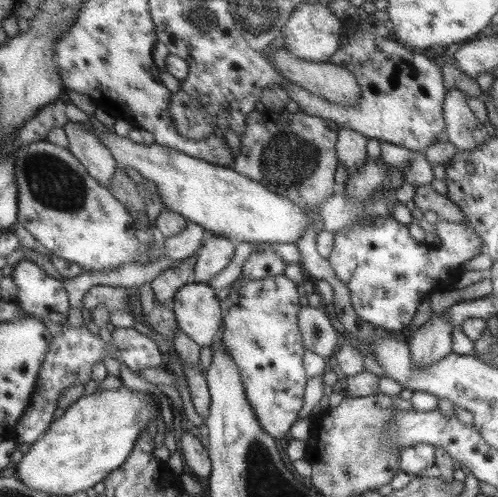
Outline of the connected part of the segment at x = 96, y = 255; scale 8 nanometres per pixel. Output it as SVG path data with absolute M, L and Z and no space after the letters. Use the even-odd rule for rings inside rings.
M47 140L35 141L28 145L21 145L13 154L13 167L15 170L15 183L18 189L17 224L24 226L24 228L34 236L34 239L42 244L42 247L51 250L52 256L57 256L64 258L64 260L74 262L74 264L80 265L81 268L86 271L107 271L115 269L124 263L135 263L134 258L140 256L140 254L142 254L142 256L146 254L146 256L149 257L149 262L151 262L149 253L150 247L154 245L154 242L148 242L146 244L138 241L136 237L137 226L132 215L126 210L126 207L117 198L114 198L110 189L104 188L95 178L92 178L91 174L88 174L88 171L84 168L84 165L67 148L60 148Z

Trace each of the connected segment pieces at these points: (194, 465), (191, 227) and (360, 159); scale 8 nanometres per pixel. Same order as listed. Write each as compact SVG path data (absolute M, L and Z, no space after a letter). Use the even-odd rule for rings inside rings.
M185 430L180 436L180 451L184 453L183 460L192 469L196 478L209 478L212 472L212 462L209 458L208 446L204 446L202 438L196 438Z
M189 222L187 227L182 230L182 233L167 238L164 243L166 247L162 256L170 260L183 261L192 253L196 253L202 248L204 232L206 232L206 230L203 226Z
M344 125L340 126L336 143L337 158L346 167L349 174L356 172L359 166L367 161L366 144L368 140L366 135Z

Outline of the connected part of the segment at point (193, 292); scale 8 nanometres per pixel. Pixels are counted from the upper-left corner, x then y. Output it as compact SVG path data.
M188 282L173 298L172 308L179 329L196 344L210 347L220 338L225 306L210 284Z

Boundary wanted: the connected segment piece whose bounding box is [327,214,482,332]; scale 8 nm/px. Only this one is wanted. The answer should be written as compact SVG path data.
M386 214L361 225L342 229L334 235L334 244L327 258L340 278L351 292L351 303L360 318L373 325L385 328L387 331L398 332L410 326L418 305L428 299L428 296L437 289L437 283L444 279L446 273L454 272L465 261L481 254L482 239L471 228L466 230L462 222L442 220L436 223L437 234L440 237L440 247L428 250L428 246L415 242L409 236L408 225L396 221L393 216Z

